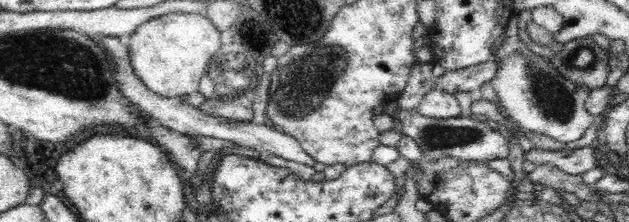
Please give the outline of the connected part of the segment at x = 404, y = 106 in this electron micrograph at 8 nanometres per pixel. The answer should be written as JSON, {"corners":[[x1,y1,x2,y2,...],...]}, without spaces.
{"corners":[[417,61,411,69,411,74,403,92,394,100,400,110,415,109,423,95,433,89,436,75,433,74,431,63]]}

